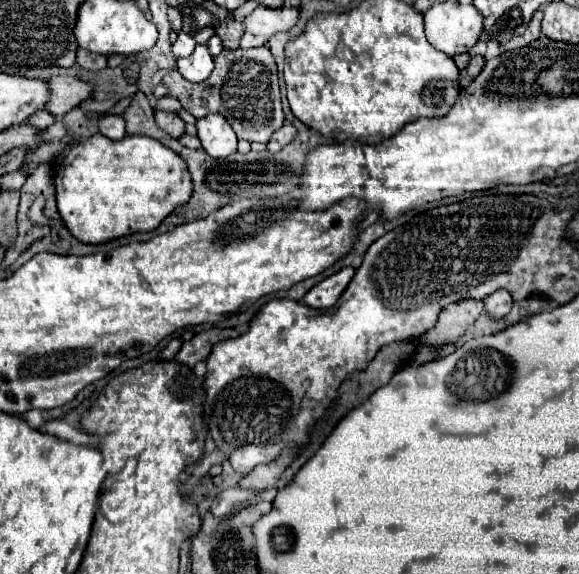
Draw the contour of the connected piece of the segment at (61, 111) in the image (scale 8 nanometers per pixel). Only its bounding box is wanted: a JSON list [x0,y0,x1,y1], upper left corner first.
[46,76,94,116]

